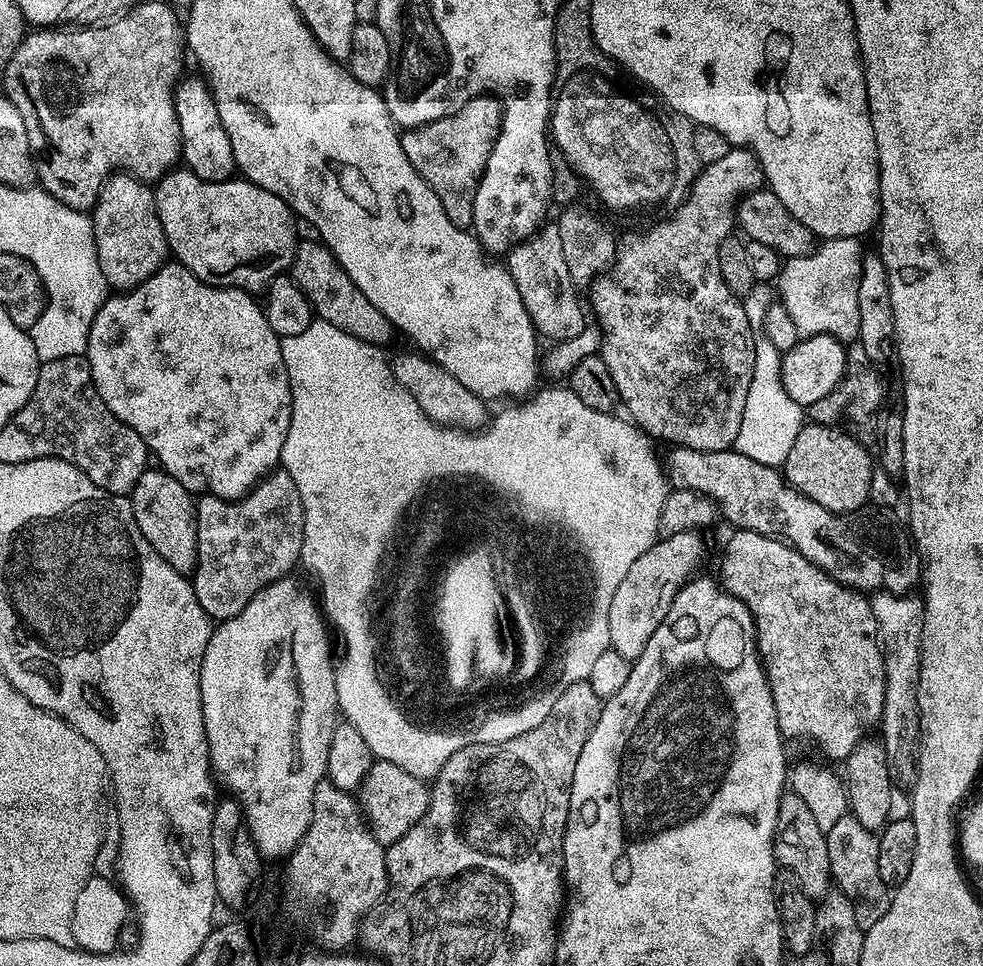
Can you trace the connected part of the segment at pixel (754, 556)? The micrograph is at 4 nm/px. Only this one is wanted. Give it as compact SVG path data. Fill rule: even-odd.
M743 530L731 534L720 560L718 580L723 591L741 600L750 610L756 650L772 687L780 734L785 738L809 736L830 759L843 762L861 740L860 731L871 724L879 725L886 698L884 659L880 639L876 637L871 599L830 578L798 554L796 548L775 536Z

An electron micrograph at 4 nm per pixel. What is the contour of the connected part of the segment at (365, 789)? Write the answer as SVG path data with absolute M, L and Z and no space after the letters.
M376 760L372 763L366 778L358 789L358 803L372 835L379 844L387 846L398 842L398 838L402 838L402 834L406 834L406 830L413 828L423 818L428 809L429 791L429 785L425 781L419 780L414 774L406 774L406 770L402 770L402 766L394 766L394 762Z

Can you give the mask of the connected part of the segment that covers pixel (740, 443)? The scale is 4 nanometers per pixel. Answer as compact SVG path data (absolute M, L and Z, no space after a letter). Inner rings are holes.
M757 367L750 378L750 394L746 396L746 410L742 414L742 430L738 430L738 438L734 445L735 451L746 454L746 458L754 458L754 462L762 462L771 468L780 468L786 462L786 454L794 446L794 438L803 430L806 423L805 409L790 394L781 391L774 407L766 407L766 396L760 390L760 385L768 386L774 382L774 376L764 369Z

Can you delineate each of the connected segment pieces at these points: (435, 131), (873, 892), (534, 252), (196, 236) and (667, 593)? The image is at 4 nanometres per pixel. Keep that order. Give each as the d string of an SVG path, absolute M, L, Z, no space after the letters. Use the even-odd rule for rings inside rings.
M485 94L475 96L454 114L438 118L421 128L407 129L400 137L402 150L406 150L412 168L418 170L430 190L438 194L438 202L442 202L442 210L446 210L446 218L450 218L454 226L465 230L472 228L476 191L496 139L500 137L503 121L504 105L497 97Z
M845 814L842 818L838 818L838 822L834 822L834 826L830 826L825 842L826 850L829 851L831 879L834 881L835 887L843 892L844 897L854 906L854 922L858 922L860 927L865 930L874 926L874 922L878 922L878 918L882 918L882 914L886 914L886 910L892 901L889 884L882 882L882 874L878 874L877 833L870 831L866 826L862 826L862 822L858 822L858 818Z
M545 223L531 239L511 249L506 259L508 273L514 278L514 286L518 286L518 294L522 294L522 306L526 306L526 314L530 314L532 324L543 339L545 336L548 342L557 342L582 333L586 308L580 305L581 293L570 278L566 258L562 255L562 238L558 238L555 223Z
M184 166L155 181L154 191L169 253L175 263L190 270L190 274L197 276L203 284L213 284L215 288L240 288L249 294L263 293L275 276L283 276L291 269L298 243L298 217L290 205L278 198L278 194L270 194L270 190L243 178L203 180Z
M693 530L657 539L650 550L626 570L626 578L618 582L609 610L610 644L630 662L643 654L646 642L650 642L650 634L662 626L680 589L697 575L696 567L704 556L704 540L699 535L699 531Z

